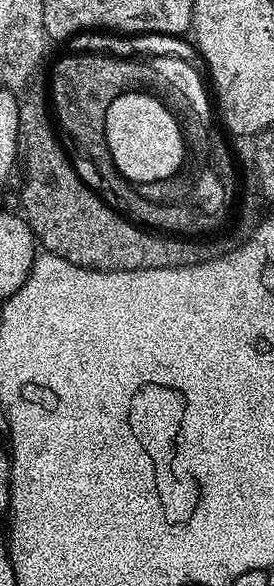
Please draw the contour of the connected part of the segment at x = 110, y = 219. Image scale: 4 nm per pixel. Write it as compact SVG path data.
M28 88L19 101L18 160L21 162L21 169L23 165L23 190L20 191L19 197L23 200L22 216L34 233L36 242L46 252L56 253L61 259L83 269L101 269L105 273L112 273L118 269L164 269L167 265L178 264L178 261L194 261L206 257L206 252L199 243L194 246L182 246L176 242L148 241L139 229L140 226L109 208L77 175L72 158L57 132L48 98L44 90L42 93L35 88Z

